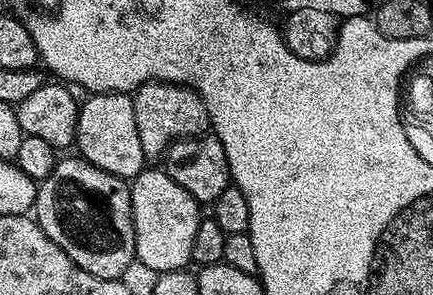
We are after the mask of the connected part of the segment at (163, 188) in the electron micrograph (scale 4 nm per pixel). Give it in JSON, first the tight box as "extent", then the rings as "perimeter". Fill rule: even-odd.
{"extent":[130,167,202,274],"perimeter":[[[145,167],[130,181],[130,187],[136,259],[158,274],[187,269],[192,264],[194,234],[198,234],[202,219],[201,205],[159,167]]]}

